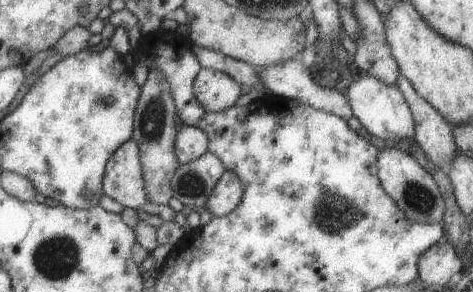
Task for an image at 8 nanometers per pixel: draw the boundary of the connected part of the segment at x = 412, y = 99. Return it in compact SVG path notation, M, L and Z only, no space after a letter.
M400 73L395 86L402 92L411 111L415 125L415 142L422 148L426 157L446 174L450 169L449 163L457 153L451 132L452 125L423 100Z

